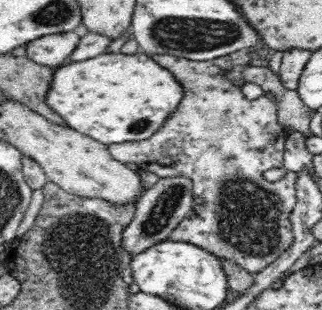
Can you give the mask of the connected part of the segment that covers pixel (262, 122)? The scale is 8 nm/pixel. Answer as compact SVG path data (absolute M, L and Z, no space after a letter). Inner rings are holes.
M168 54L163 55L150 55L153 61L157 62L159 66L163 67L163 69L167 69L171 74L173 74L173 78L177 80L177 84L179 84L179 88L181 88L181 99L179 100L179 105L177 105L177 109L165 119L165 123L159 127L157 131L154 131L148 138L144 140L123 142L120 144L109 144L106 146L108 152L111 154L111 157L118 161L119 163L127 164L127 163L135 163L142 170L152 172L153 175L159 178L177 178L181 176L181 178L185 178L193 184L193 195L192 199L198 197L202 199L201 203L192 205L190 209L190 213L187 218L183 218L173 231L168 235L169 241L179 241L190 243L191 245L196 245L197 247L201 247L213 254L215 257L219 258L222 261L232 261L236 263L239 267L242 267L245 271L249 273L256 274L260 271L263 271L265 267L271 265L271 263L275 263L291 245L293 245L294 234L291 225L291 211L293 211L293 207L296 206L296 197L295 194L295 172L288 171L280 181L276 183L269 183L269 181L265 181L263 173L267 171L267 169L273 169L273 167L283 167L283 151L285 151L285 140L289 134L289 130L285 130L283 126L279 125L279 120L277 120L277 107L275 102L271 97L267 96L259 96L254 99L247 99L245 95L243 95L241 91L241 86L235 85L231 82L227 77L227 71L220 69L219 66L214 65L211 60L209 61L194 61L187 60L183 57L174 57Z

